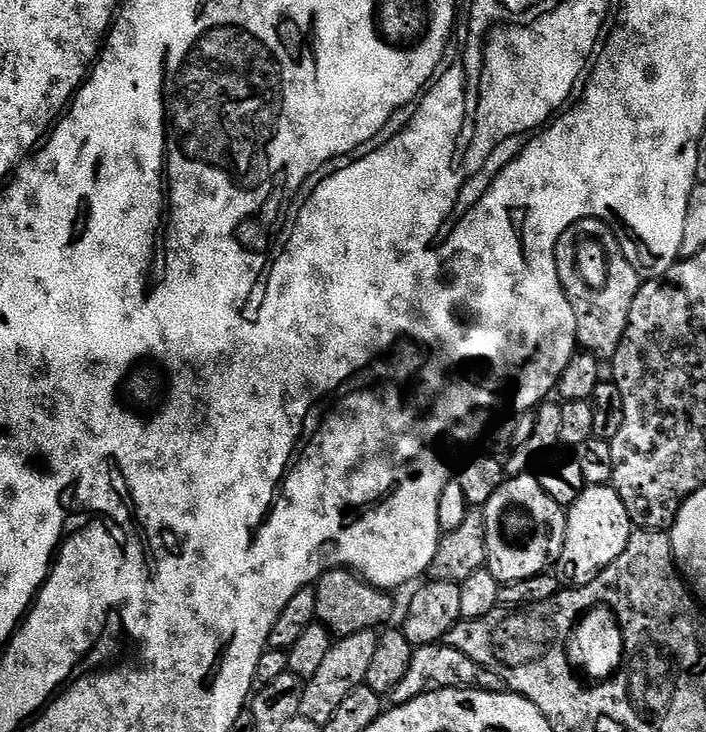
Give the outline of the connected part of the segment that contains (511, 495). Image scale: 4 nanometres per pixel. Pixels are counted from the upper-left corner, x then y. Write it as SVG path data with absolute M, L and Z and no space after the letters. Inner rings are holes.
M535 475L505 479L504 484L482 509L486 526L487 570L501 585L540 576L559 561L566 538L565 509L546 490Z

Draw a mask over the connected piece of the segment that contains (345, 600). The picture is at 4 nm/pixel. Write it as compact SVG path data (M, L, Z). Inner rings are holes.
M332 568L316 581L316 619L333 637L362 634L362 630L380 630L392 616L392 600L383 588L375 588L363 576L346 568Z

